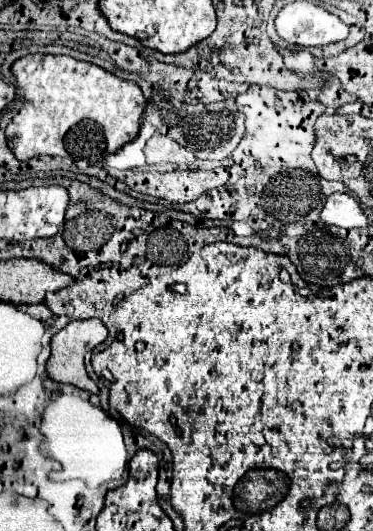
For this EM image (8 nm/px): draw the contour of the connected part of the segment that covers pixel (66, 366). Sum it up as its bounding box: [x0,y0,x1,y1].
[47,319,107,395]

